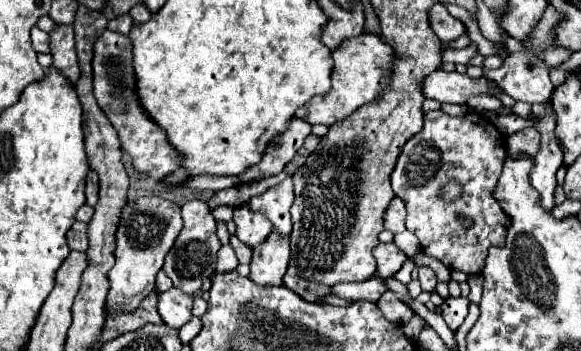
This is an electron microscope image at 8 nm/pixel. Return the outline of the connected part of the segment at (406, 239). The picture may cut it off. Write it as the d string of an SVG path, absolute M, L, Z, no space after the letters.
M401 232L401 234L395 234L395 240L393 240L409 258L419 254L419 240L411 234L411 232Z

